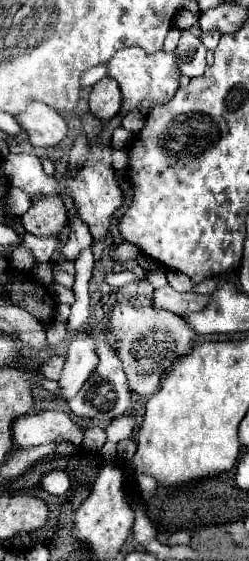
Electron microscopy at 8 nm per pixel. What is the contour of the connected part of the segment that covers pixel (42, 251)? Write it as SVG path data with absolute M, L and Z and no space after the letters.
M26 233L22 245L28 247L28 249L32 249L36 261L50 261L52 253L58 247L62 247L62 241L60 241L60 237L36 237L36 235Z

